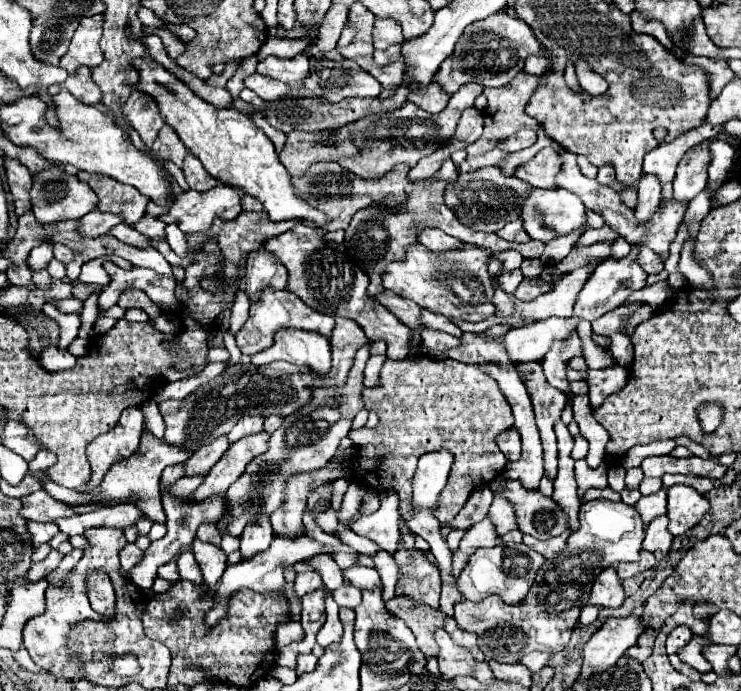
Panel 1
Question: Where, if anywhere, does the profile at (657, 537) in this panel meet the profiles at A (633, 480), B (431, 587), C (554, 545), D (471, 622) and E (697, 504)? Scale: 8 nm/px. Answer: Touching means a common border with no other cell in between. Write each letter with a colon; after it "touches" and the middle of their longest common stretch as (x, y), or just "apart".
A: apart
B: apart
C: apart
D: touches (643, 538)
E: touches (668, 524)

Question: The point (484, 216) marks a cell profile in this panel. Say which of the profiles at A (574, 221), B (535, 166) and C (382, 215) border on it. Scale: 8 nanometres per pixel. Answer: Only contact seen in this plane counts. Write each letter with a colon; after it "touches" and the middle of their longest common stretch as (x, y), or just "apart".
A: touches (524, 200)
B: touches (524, 180)
C: touches (459, 220)

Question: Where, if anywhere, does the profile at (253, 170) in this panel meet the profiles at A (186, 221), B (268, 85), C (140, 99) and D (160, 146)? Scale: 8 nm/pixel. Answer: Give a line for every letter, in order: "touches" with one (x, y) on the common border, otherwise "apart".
A: touches (232, 187)
B: apart
C: touches (155, 100)
D: touches (178, 137)

